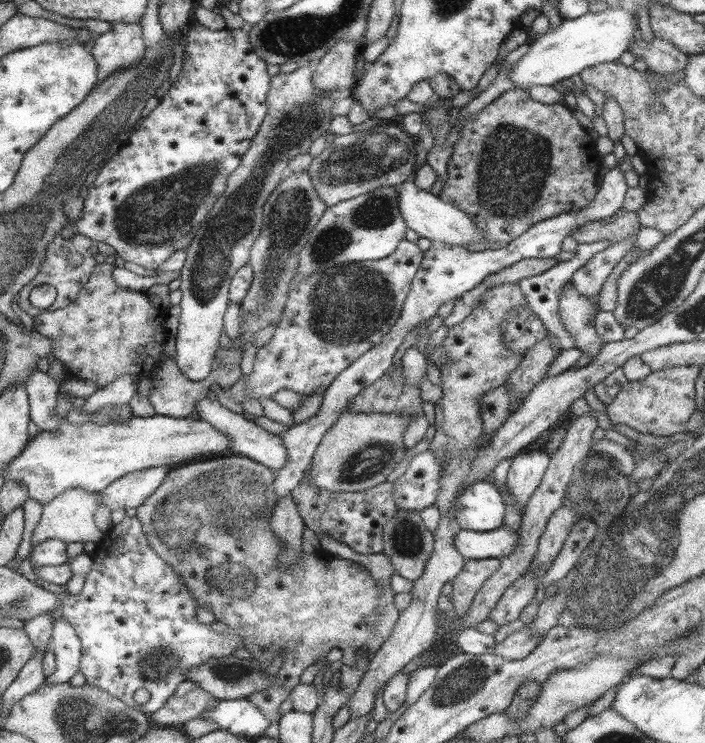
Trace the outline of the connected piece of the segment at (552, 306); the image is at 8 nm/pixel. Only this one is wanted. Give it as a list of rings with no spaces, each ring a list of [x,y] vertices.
[[[608,241],[591,242],[590,244],[579,243],[577,246],[577,253],[572,260],[566,260],[564,262],[558,262],[558,264],[550,267],[546,272],[538,274],[536,276],[530,276],[524,278],[519,282],[519,287],[523,291],[523,295],[526,296],[527,304],[529,307],[543,320],[545,328],[559,340],[558,349],[568,350],[574,348],[574,339],[570,337],[570,333],[564,329],[562,321],[559,317],[559,296],[563,286],[570,282],[573,277],[574,271],[578,270],[581,266],[584,266],[591,256],[606,250],[611,245]]]

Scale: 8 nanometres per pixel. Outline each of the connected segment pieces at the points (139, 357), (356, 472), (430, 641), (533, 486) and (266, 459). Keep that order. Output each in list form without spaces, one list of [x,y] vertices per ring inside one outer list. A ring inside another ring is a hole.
[[[108,263],[100,264],[94,271],[91,281],[83,288],[80,296],[70,305],[57,311],[46,310],[35,317],[35,330],[54,340],[54,356],[62,360],[66,368],[72,370],[76,377],[100,384],[106,388],[120,376],[135,378],[137,393],[146,398],[150,396],[156,384],[156,366],[162,362],[162,342],[164,342],[164,310],[155,307],[150,297],[146,298],[140,291],[132,292],[122,288],[112,278],[112,268]]]
[[[343,413],[322,436],[313,456],[311,485],[332,492],[362,492],[386,482],[404,460],[404,431],[411,423],[408,414]]]
[[[455,504],[451,508],[448,516],[442,516],[439,520],[438,528],[433,535],[435,540],[435,549],[432,556],[428,559],[423,575],[413,582],[410,594],[412,594],[412,602],[406,610],[400,612],[399,619],[396,621],[394,631],[391,635],[377,648],[369,662],[369,669],[365,672],[360,686],[349,697],[348,705],[351,710],[351,718],[361,717],[372,712],[375,694],[382,688],[384,684],[392,676],[395,676],[416,656],[430,651],[430,648],[438,644],[442,636],[440,626],[437,622],[437,616],[440,614],[438,607],[438,598],[442,594],[442,587],[447,582],[452,582],[463,569],[465,558],[455,549],[453,543],[453,533],[450,529],[450,522],[453,518],[453,510]]]
[[[522,450],[511,460],[506,478],[507,490],[520,506],[526,507],[531,502],[531,496],[543,482],[550,463],[551,457],[542,451]]]
[[[204,397],[196,407],[194,407],[194,416],[204,419],[212,423],[216,428],[219,428],[223,433],[226,433],[231,438],[231,446],[229,450],[231,454],[238,454],[241,457],[247,457],[259,464],[267,465],[272,468],[272,471],[282,471],[288,464],[288,448],[283,443],[280,435],[275,435],[253,423],[247,415],[239,412],[234,412],[222,405],[218,400],[211,400]],[[198,413],[198,414],[197,414]]]

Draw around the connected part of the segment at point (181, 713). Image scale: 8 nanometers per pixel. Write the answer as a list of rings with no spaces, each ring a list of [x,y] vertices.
[[[186,679],[180,683],[170,699],[158,711],[150,713],[153,726],[181,726],[200,713],[213,707],[218,700],[195,682]]]

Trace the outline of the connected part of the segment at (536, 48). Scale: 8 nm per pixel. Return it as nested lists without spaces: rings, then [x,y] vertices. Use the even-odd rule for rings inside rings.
[[[615,8],[597,13],[588,11],[584,16],[566,19],[558,28],[548,30],[529,44],[529,51],[507,75],[515,88],[527,90],[529,86],[552,86],[580,74],[584,69],[615,62],[631,46],[637,32],[637,18],[628,9]]]

